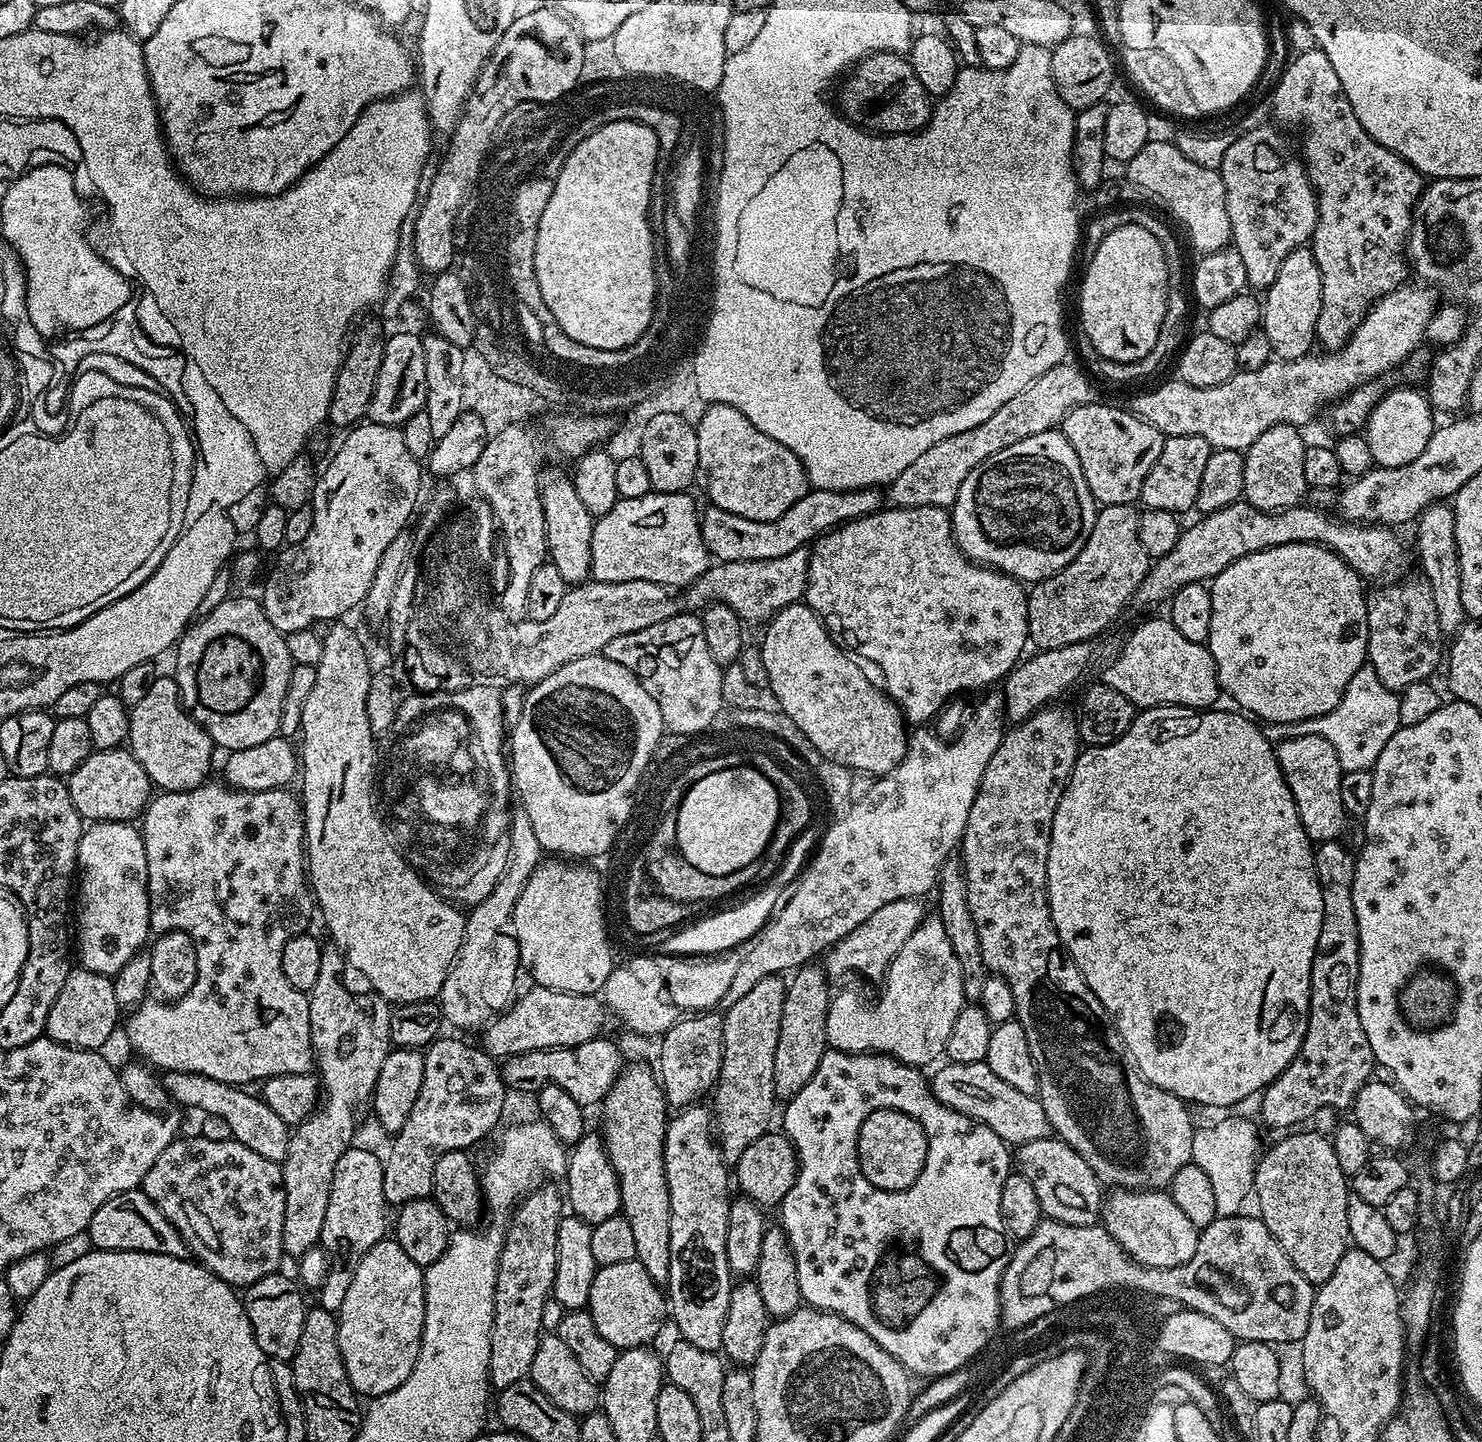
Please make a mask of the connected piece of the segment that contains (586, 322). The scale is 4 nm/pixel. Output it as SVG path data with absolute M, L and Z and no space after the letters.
M636 120L610 122L596 129L578 145L568 158L562 161L555 175L556 185L546 208L538 222L537 242L534 247L534 270L537 272L538 290L542 292L542 301L550 308L555 322L569 335L570 339L584 346L598 350L618 350L630 346L644 332L653 327L656 310L656 279L658 277L658 248L652 245L652 224L648 221L648 207L652 204L652 179L656 176L656 162L661 159L661 137L651 123L639 124Z

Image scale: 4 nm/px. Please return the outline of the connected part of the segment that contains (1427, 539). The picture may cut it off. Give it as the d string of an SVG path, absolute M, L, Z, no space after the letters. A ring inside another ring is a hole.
M1437 502L1423 508L1414 521L1415 528L1416 552L1420 555L1419 571L1430 582L1430 594L1434 594L1434 610L1438 610L1438 626L1441 633L1455 634L1466 622L1466 617L1462 606L1462 570L1458 570L1452 504Z

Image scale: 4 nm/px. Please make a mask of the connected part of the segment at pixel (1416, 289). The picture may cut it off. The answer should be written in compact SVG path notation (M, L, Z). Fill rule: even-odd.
M1423 282L1415 283L1416 284L1412 285L1409 283L1407 286L1395 288L1393 292L1386 294L1380 300L1377 300L1376 303L1369 308L1368 313L1364 315L1364 320L1354 330L1354 334L1349 336L1347 342L1344 343L1341 348L1327 351L1325 354L1320 354L1324 356L1309 354L1303 356L1302 358L1294 358L1293 360L1273 358L1266 361L1266 363L1262 366L1258 366L1258 370L1250 370L1249 372L1237 370L1237 372L1235 372L1235 374L1232 375L1232 377L1226 382L1222 382L1218 386L1210 386L1209 388L1203 388L1202 386L1190 386L1178 378L1171 378L1172 380L1166 381L1165 384L1158 385L1157 388L1150 389L1149 392L1138 393L1137 396L1133 398L1132 404L1130 403L1130 411L1134 413L1139 420L1145 420L1145 422L1150 426L1154 426L1165 438L1169 436L1197 436L1198 438L1206 438L1206 442L1209 446L1211 446L1211 448L1213 448L1213 450L1225 448L1226 450L1234 450L1235 452L1244 452L1255 440L1258 439L1258 434L1266 434L1266 430L1270 430L1270 426L1274 426L1275 424L1295 424L1297 426L1305 426L1304 424L1311 422L1312 415L1314 415L1320 407L1323 409L1325 406L1331 405L1333 402L1339 400L1340 397L1347 396L1348 393L1355 390L1358 386L1362 386L1363 384L1367 384L1369 382L1379 381L1381 379L1380 375L1382 375L1383 372L1388 372L1391 368L1394 368L1398 364L1402 363L1403 360L1419 346L1419 344L1422 344L1422 341L1424 340L1424 330L1438 307L1438 299L1436 300L1438 292L1437 289Z

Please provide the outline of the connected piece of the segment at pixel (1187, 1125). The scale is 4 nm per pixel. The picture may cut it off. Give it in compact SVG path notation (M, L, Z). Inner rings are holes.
M1045 706L1040 708L1032 716L1019 721L1015 726L1009 727L1004 733L998 750L994 750L994 758L986 766L982 774L982 782L978 786L978 794L974 798L974 806L970 806L970 818L966 818L966 830L964 838L958 845L958 856L964 865L964 877L966 878L966 898L970 901L970 914L974 914L974 926L978 926L978 942L982 946L982 958L985 969L989 973L1001 976L1014 990L1014 1006L1016 1007L1015 1019L1019 1020L1022 1030L1026 1030L1026 1042L1030 1042L1030 1054L1036 1063L1038 1078L1040 1079L1040 1091L1038 1099L1046 1110L1046 1116L1050 1118L1052 1131L1059 1139L1067 1142L1079 1156L1094 1170L1101 1185L1116 1184L1117 1189L1131 1188L1133 1190L1164 1190L1171 1185L1174 1174L1182 1170L1192 1159L1192 1133L1194 1123L1189 1105L1180 1100L1174 1094L1154 1086L1132 1063L1128 1054L1128 1048L1120 1037L1108 1011L1094 998L1090 986L1086 986L1086 978L1078 970L1078 966L1068 957L1068 951L1063 942L1058 938L1058 930L1052 921L1050 906L1048 905L1048 855L1050 854L1050 834L1054 822L1054 810L1058 810L1058 802L1068 785L1070 774L1074 770L1076 760L1082 751L1080 738L1080 726L1075 715L1072 716L1060 706Z

